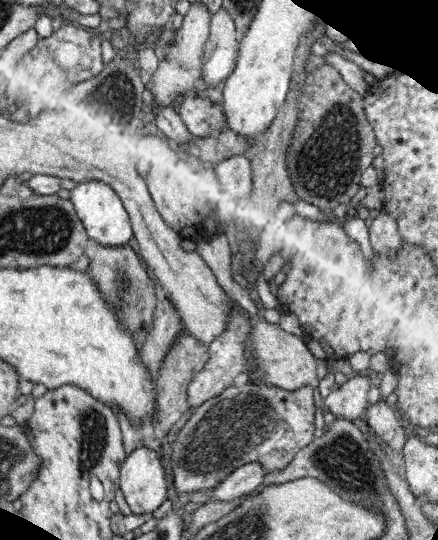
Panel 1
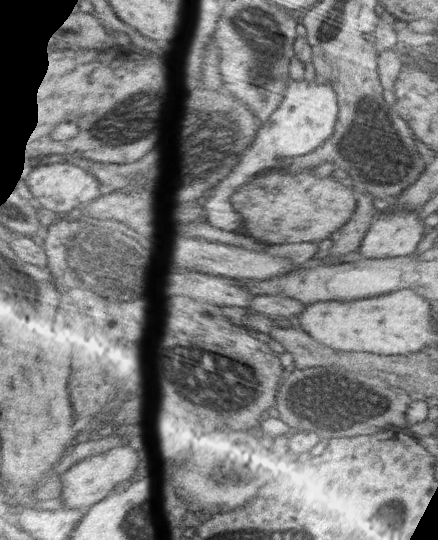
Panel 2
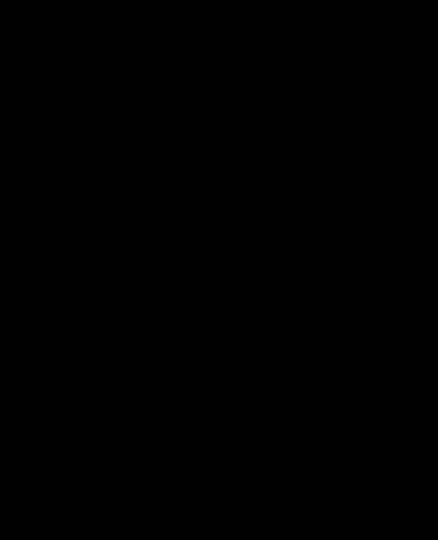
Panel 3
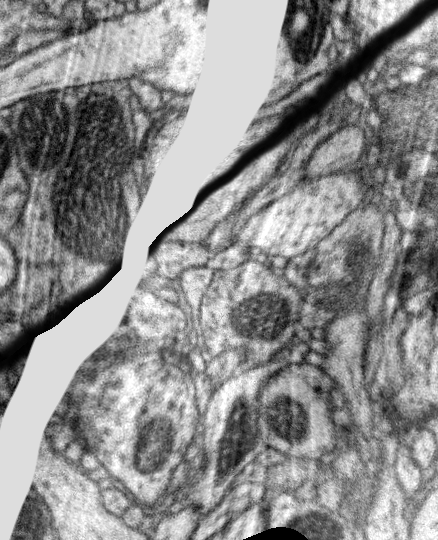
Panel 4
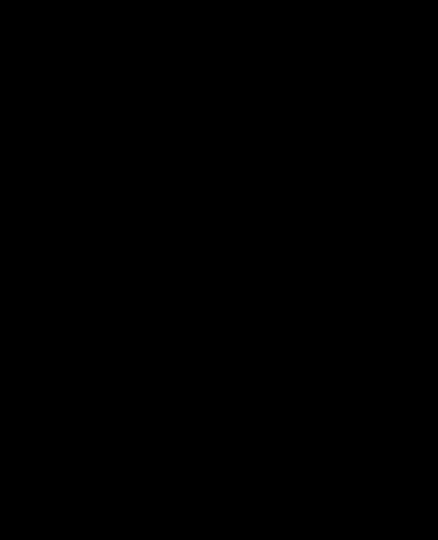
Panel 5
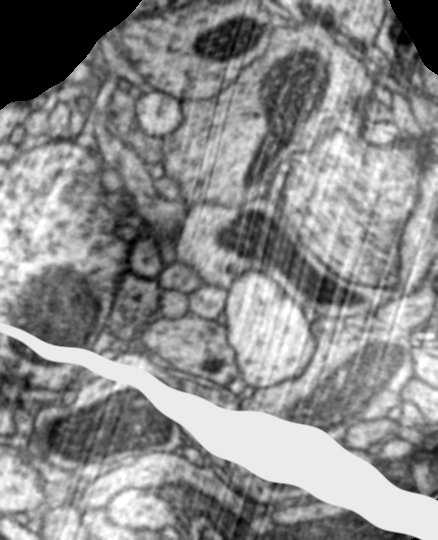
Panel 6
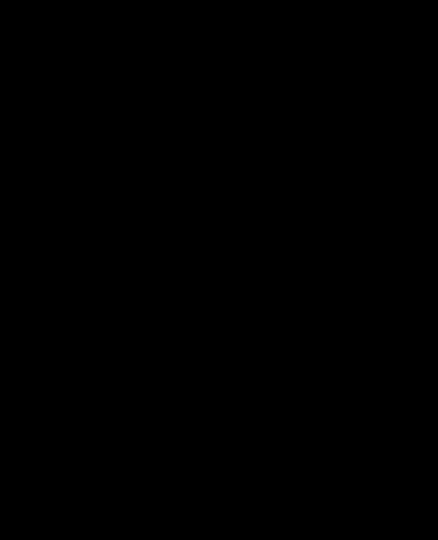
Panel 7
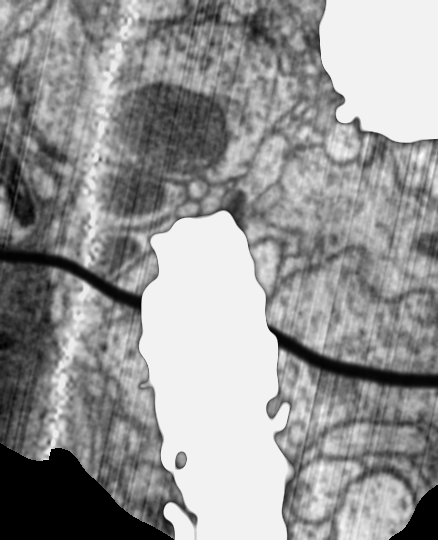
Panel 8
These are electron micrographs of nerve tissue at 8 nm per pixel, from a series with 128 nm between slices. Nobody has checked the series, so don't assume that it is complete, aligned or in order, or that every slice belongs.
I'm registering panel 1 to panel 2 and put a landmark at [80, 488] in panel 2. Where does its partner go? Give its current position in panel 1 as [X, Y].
[430, 473]

